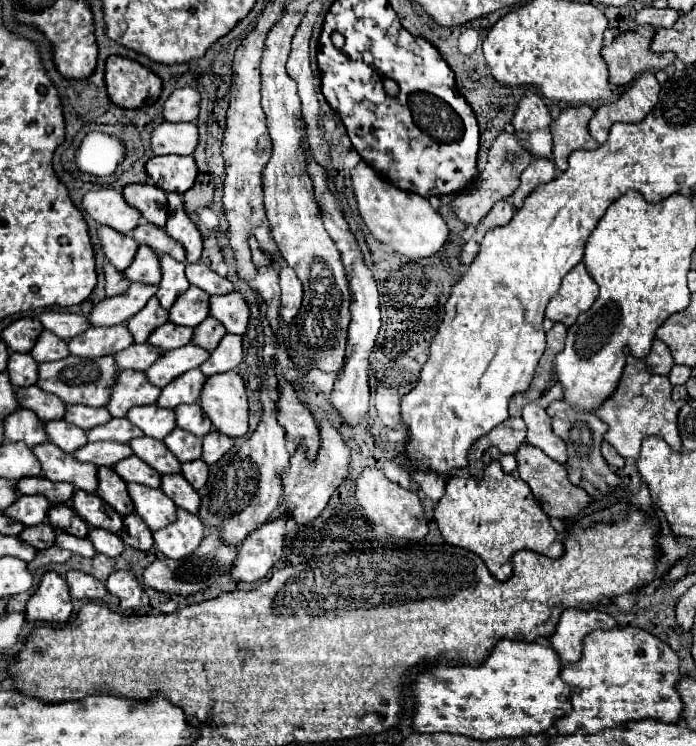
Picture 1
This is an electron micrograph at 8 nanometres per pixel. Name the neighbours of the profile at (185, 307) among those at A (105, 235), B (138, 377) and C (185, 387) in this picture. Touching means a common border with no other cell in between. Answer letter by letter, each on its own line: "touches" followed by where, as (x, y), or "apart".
A: apart
B: apart
C: apart

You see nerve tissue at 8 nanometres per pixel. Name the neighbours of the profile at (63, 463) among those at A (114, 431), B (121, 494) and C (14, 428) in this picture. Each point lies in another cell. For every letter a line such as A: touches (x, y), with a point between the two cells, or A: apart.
A: apart
B: touches (97, 480)
C: touches (40, 443)

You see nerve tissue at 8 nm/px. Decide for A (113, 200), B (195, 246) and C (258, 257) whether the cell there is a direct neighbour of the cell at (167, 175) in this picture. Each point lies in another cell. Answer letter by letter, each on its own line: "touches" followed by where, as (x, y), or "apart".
A: apart
B: touches (174, 192)
C: apart

